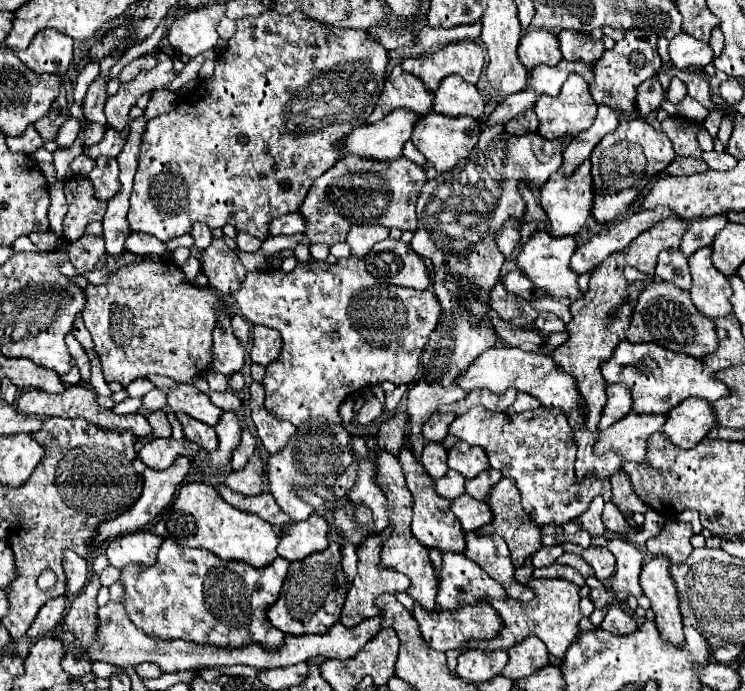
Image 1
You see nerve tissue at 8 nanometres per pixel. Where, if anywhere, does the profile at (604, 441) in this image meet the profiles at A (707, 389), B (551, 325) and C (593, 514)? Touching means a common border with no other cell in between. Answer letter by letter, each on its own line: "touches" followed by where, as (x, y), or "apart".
A: touches (648, 413)
B: apart
C: apart

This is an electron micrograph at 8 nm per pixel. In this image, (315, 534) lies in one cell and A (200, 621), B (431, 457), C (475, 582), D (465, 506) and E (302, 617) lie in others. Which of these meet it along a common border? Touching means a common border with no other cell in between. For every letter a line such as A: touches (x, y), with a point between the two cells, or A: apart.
A: touches (283, 559)
B: apart
C: apart
D: apart
E: touches (311, 554)

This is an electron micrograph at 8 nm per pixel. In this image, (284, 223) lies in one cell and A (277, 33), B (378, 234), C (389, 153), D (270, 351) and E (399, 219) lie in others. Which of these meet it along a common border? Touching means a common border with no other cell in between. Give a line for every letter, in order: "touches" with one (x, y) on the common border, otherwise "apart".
A: touches (277, 218)
B: apart
C: apart
D: apart
E: touches (304, 218)

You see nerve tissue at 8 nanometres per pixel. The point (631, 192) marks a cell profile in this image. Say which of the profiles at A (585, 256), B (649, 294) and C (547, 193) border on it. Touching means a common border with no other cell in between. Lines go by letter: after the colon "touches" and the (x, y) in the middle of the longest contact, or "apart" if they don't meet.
A: touches (616, 219)
B: apart
C: touches (592, 187)

